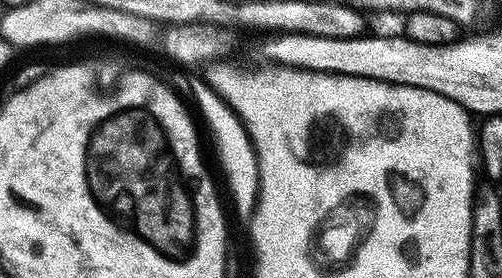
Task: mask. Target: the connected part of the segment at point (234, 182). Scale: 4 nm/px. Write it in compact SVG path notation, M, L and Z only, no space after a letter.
M198 76L198 78L192 79L190 90L212 132L218 160L232 194L236 214L242 219L242 222L249 221L257 204L259 186L258 159L256 159L254 148L251 146L250 136L247 134L242 120L203 77Z

